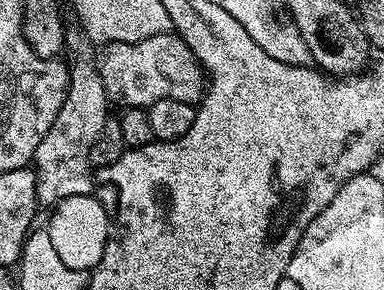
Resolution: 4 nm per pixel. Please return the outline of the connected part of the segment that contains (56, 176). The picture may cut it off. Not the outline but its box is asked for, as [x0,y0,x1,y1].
[33,41,109,205]

